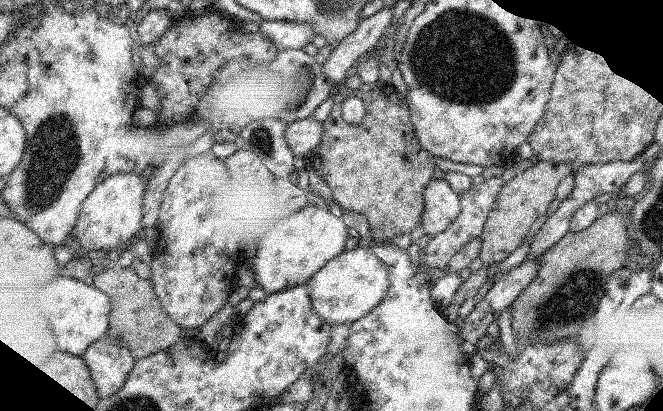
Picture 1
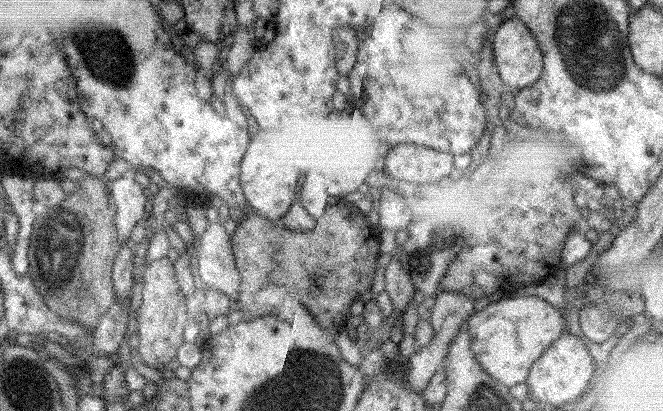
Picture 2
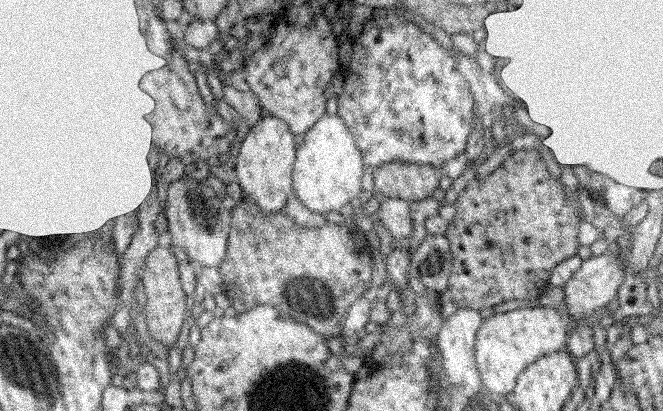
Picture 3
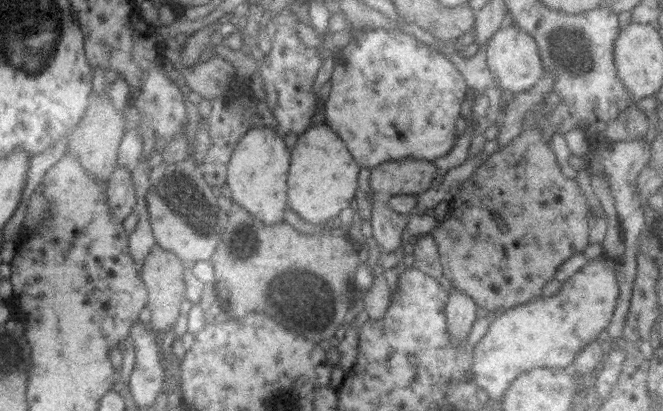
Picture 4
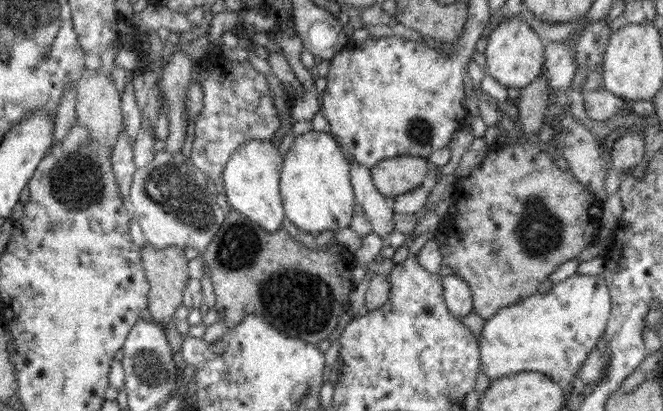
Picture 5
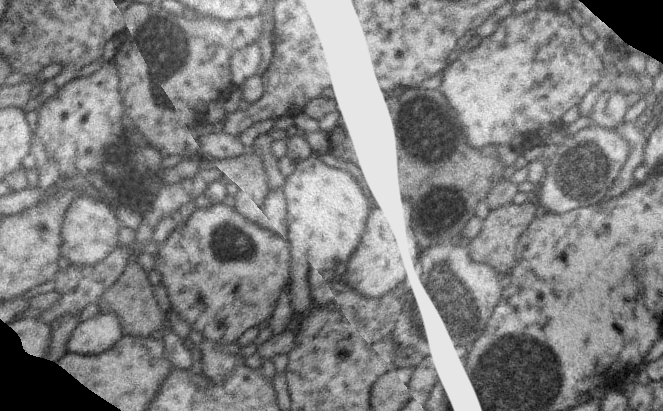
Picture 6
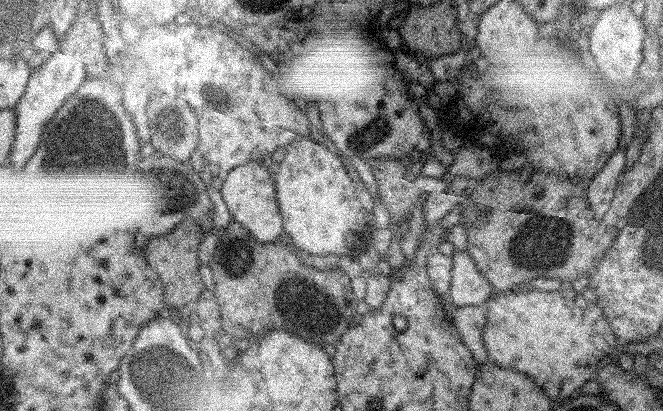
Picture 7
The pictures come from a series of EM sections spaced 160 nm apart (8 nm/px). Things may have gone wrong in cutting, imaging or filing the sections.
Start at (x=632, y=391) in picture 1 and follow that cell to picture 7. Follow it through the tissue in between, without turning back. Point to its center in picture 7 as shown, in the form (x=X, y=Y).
(x=52, y=84)

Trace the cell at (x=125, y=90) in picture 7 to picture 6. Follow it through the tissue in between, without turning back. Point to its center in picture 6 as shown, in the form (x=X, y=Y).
(x=428, y=370)

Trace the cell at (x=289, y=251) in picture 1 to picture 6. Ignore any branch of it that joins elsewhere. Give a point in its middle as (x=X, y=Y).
(x=327, y=203)

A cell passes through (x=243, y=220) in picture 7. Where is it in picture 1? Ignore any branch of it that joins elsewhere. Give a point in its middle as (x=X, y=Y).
(x=347, y=287)

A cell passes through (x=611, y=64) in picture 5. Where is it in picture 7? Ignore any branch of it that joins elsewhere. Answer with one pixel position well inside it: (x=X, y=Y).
(x=617, y=40)

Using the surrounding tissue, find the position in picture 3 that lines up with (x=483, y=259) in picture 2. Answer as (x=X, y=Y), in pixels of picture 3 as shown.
(x=481, y=274)

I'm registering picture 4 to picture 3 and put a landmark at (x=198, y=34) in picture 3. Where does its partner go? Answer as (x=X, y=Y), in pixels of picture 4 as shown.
(x=196, y=32)

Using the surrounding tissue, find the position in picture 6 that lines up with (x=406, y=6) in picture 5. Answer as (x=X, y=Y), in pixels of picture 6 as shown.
(x=139, y=337)

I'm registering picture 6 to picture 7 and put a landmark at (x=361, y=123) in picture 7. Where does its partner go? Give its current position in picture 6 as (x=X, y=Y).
(x=248, y=270)

